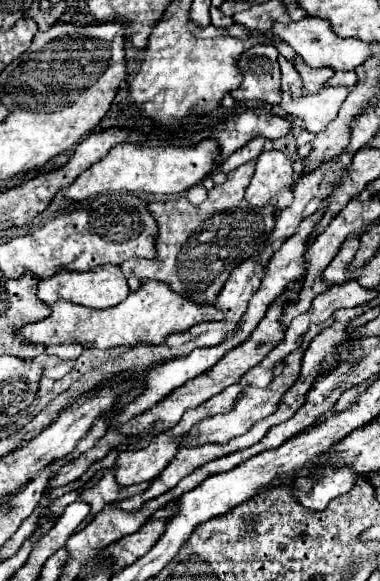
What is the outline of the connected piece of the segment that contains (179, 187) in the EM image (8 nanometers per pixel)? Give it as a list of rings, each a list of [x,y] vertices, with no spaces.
[[[201,140],[189,146],[139,146],[139,144],[117,144],[103,160],[87,168],[77,180],[65,188],[69,200],[87,200],[101,192],[149,192],[149,194],[181,194],[191,186],[199,184],[211,174],[221,162],[221,148],[217,140]]]

